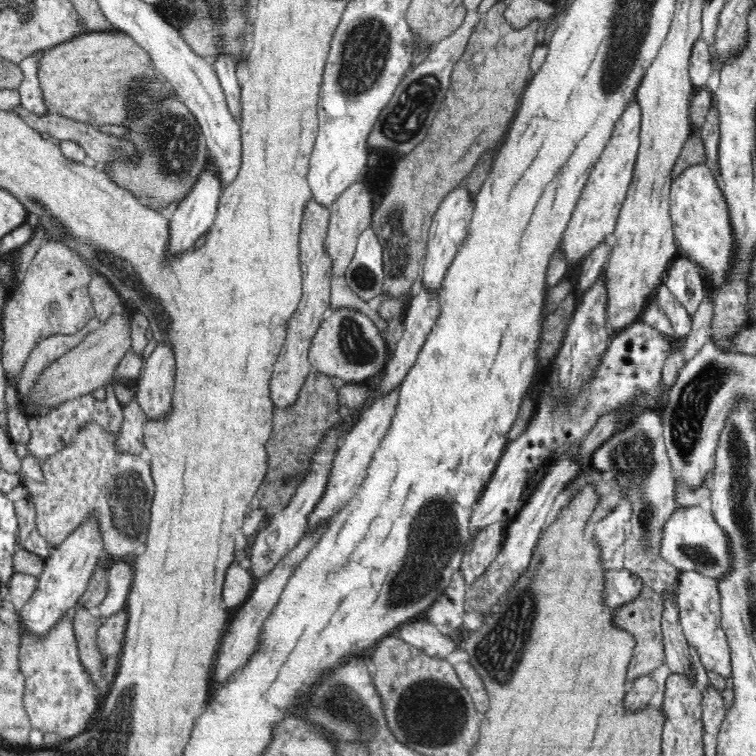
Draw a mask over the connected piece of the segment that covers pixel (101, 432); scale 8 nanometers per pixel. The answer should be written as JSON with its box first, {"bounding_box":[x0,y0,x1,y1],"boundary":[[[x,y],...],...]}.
{"bounding_box":[21,422,154,556],"boundary":[[[86,422],[72,434],[72,441],[56,455],[48,458],[38,458],[44,480],[29,480],[23,478],[21,484],[30,491],[30,500],[37,508],[34,523],[38,533],[56,548],[71,532],[80,526],[88,517],[98,517],[98,525],[104,539],[104,554],[116,556],[130,556],[138,546],[146,544],[148,526],[150,526],[150,508],[154,500],[154,481],[150,464],[139,456],[117,451],[117,438],[120,432],[107,432],[95,422]]]}

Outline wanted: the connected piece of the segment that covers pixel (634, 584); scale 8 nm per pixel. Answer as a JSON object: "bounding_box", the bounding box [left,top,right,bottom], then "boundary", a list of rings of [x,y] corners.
{"bounding_box":[602,565,643,609],"boundary":[[[612,565],[604,570],[604,592],[602,601],[614,609],[622,604],[632,602],[640,590],[642,590],[643,579],[641,576],[628,569],[612,569]]]}

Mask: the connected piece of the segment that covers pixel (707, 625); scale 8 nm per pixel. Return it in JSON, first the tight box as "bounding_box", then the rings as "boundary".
{"bounding_box":[675,571,733,679],"boundary":[[[679,571],[675,577],[678,589],[676,598],[679,619],[687,644],[694,646],[706,671],[714,672],[723,679],[733,678],[731,646],[720,622],[720,591],[718,583],[699,572]]]}

